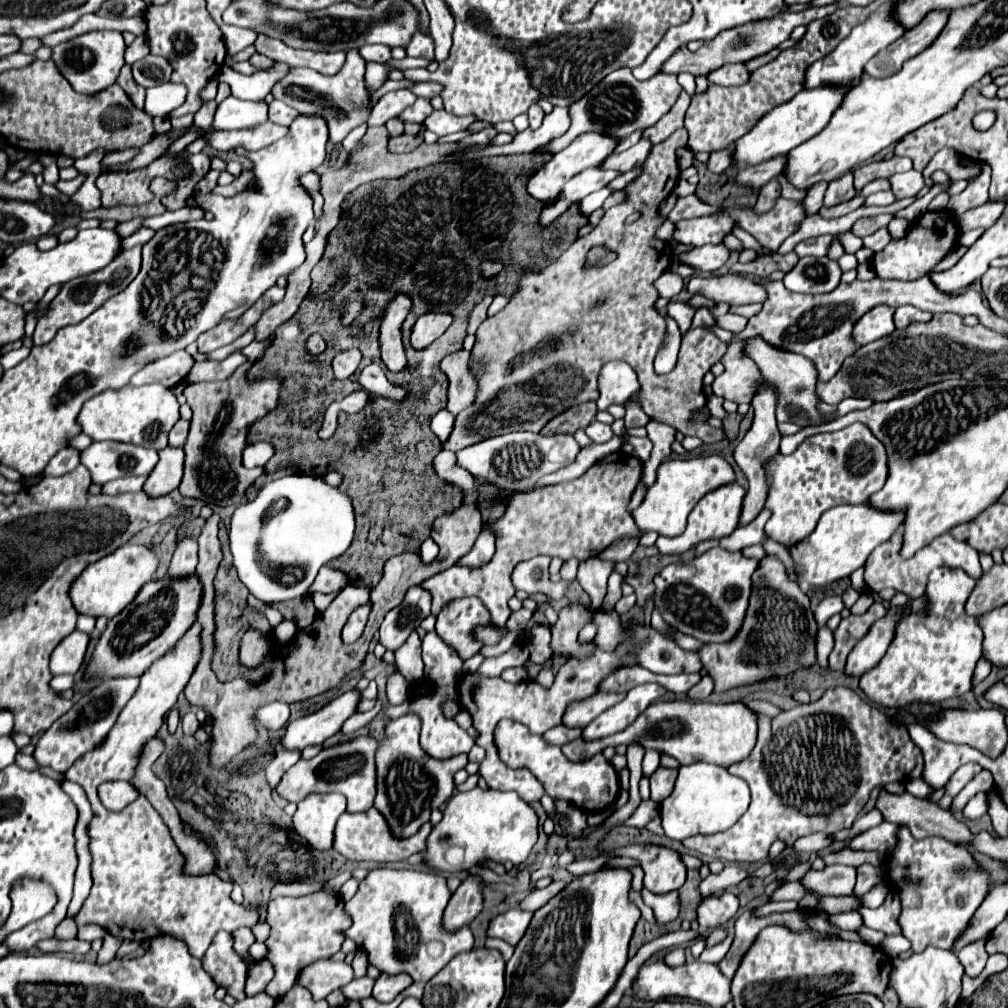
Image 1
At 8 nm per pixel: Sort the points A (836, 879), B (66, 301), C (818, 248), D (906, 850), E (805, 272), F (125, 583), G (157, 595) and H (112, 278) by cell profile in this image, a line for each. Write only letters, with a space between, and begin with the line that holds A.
A
B H
C
D
E
F
G

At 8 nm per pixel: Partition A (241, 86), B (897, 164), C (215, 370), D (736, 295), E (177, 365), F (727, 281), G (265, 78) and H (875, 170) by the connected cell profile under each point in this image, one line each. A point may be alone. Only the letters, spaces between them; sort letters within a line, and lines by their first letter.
A G
B H
C
D F
E

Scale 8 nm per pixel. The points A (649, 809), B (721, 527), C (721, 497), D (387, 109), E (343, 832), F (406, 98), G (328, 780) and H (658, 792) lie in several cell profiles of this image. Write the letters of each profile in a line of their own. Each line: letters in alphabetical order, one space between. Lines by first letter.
A
B C
D F
E
G
H

